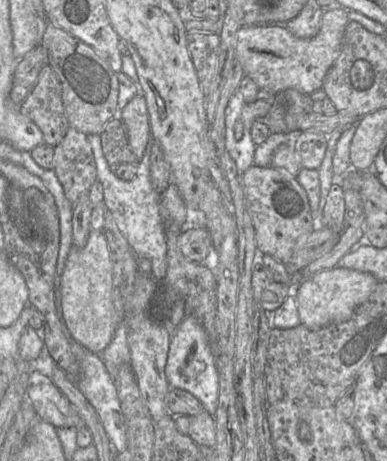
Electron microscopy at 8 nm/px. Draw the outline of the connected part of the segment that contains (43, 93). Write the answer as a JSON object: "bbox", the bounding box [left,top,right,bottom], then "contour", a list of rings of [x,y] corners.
{"bbox":[20,65,70,147],"contour":[[[45,65],[38,79],[20,104],[20,111],[41,130],[44,143],[55,147],[70,127],[62,101],[61,84],[50,65]]]}

